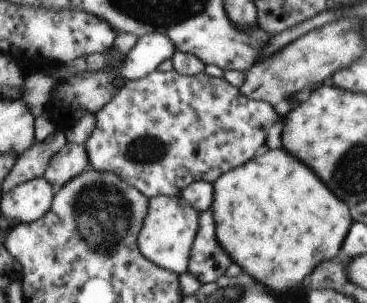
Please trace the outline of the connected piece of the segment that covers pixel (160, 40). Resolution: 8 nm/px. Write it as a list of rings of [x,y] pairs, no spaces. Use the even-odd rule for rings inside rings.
[[[155,32],[142,35],[135,47],[127,53],[123,65],[116,74],[125,80],[138,80],[155,71],[163,61],[171,59],[176,52],[175,45],[167,35]]]

